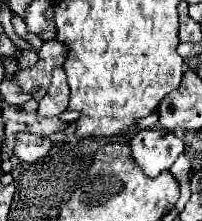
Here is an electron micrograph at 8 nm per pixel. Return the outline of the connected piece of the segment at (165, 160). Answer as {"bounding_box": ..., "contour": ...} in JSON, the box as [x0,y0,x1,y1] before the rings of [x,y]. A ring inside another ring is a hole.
{"bounding_box":[132,128,184,176],"contour":[[[146,128],[138,130],[132,140],[132,158],[148,176],[158,176],[162,170],[168,170],[174,160],[182,154],[184,142],[176,132],[168,132],[166,128]]]}

